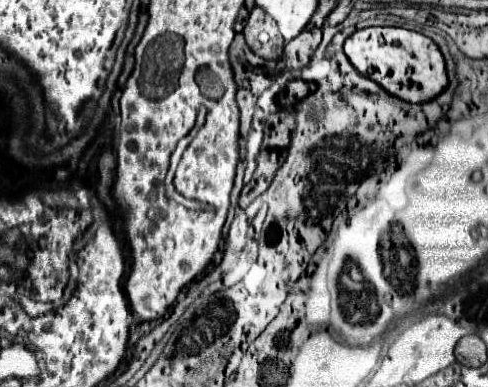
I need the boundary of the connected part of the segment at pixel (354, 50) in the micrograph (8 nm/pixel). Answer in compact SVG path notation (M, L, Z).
M367 27L355 31L345 41L345 55L375 83L379 83L387 93L405 99L409 103L425 103L435 99L447 85L447 67L437 43L423 33L401 29L401 27Z

